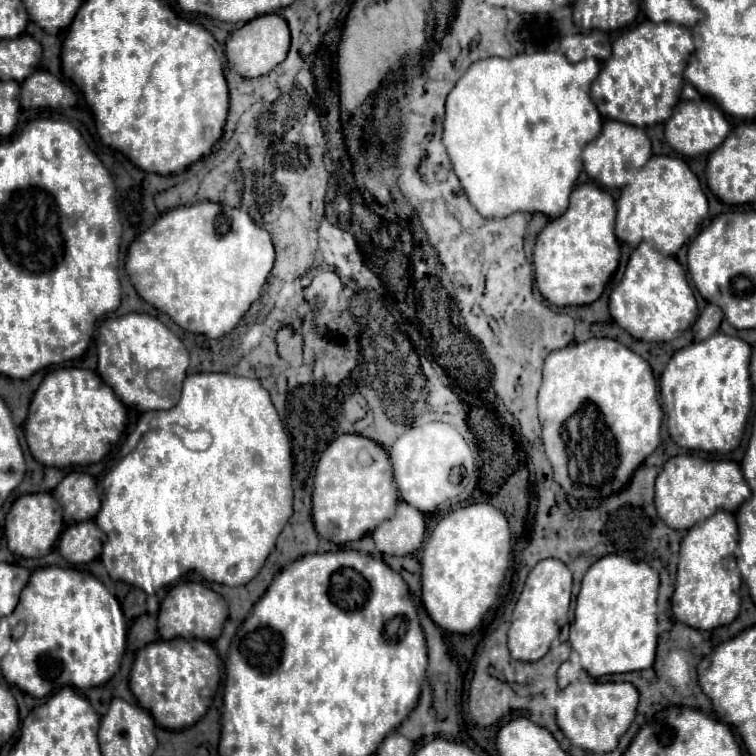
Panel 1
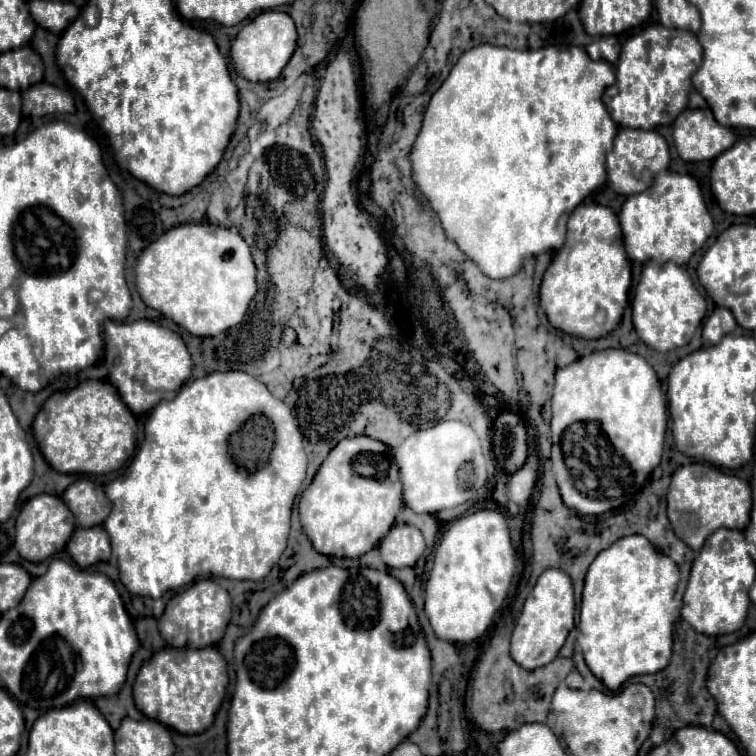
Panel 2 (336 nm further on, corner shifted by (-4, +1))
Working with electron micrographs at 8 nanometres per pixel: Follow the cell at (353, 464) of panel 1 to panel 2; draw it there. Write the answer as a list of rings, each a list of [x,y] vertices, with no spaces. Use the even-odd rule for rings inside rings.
[[[370,436],[344,438],[322,462],[312,484],[302,492],[298,510],[312,546],[326,556],[358,558],[372,550],[404,508],[398,466],[390,448]]]

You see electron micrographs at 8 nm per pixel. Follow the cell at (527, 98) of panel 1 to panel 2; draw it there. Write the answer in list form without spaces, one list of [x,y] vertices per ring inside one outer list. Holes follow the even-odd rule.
[[[604,36],[594,40],[592,44],[584,48],[540,48],[540,50],[510,50],[500,48],[492,44],[480,44],[460,56],[460,60],[454,64],[450,76],[444,80],[444,84],[434,92],[426,114],[422,122],[422,130],[414,142],[414,148],[410,152],[412,160],[412,178],[418,184],[418,188],[426,194],[430,206],[438,212],[440,224],[446,230],[446,236],[458,244],[466,256],[470,256],[480,270],[490,278],[508,278],[514,276],[526,256],[538,256],[540,252],[558,250],[564,244],[566,238],[566,222],[572,210],[598,186],[604,184],[604,152],[612,148],[612,140],[616,136],[618,124],[608,116],[608,110],[602,102],[602,94],[608,86],[614,84],[614,66],[620,56],[620,42],[616,36]]]

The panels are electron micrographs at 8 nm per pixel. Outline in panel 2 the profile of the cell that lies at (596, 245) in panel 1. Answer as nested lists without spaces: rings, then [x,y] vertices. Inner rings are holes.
[[[582,202],[568,220],[564,246],[554,254],[540,286],[540,306],[554,328],[580,338],[600,338],[614,330],[628,304],[630,260],[624,252],[618,216],[612,208]]]

